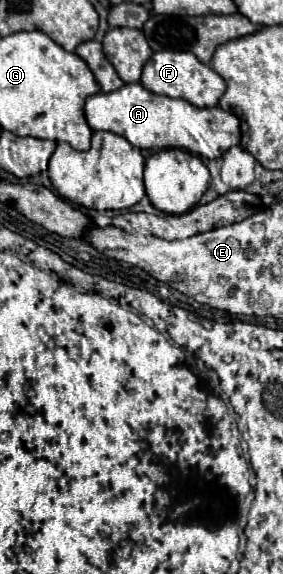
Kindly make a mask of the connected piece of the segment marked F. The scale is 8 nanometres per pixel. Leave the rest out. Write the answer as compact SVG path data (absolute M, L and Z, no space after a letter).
M176 50L154 52L144 66L140 82L144 88L148 88L154 94L182 98L198 108L218 106L218 100L226 92L226 82L220 74L216 74L208 64L202 64L192 52L176 52Z

